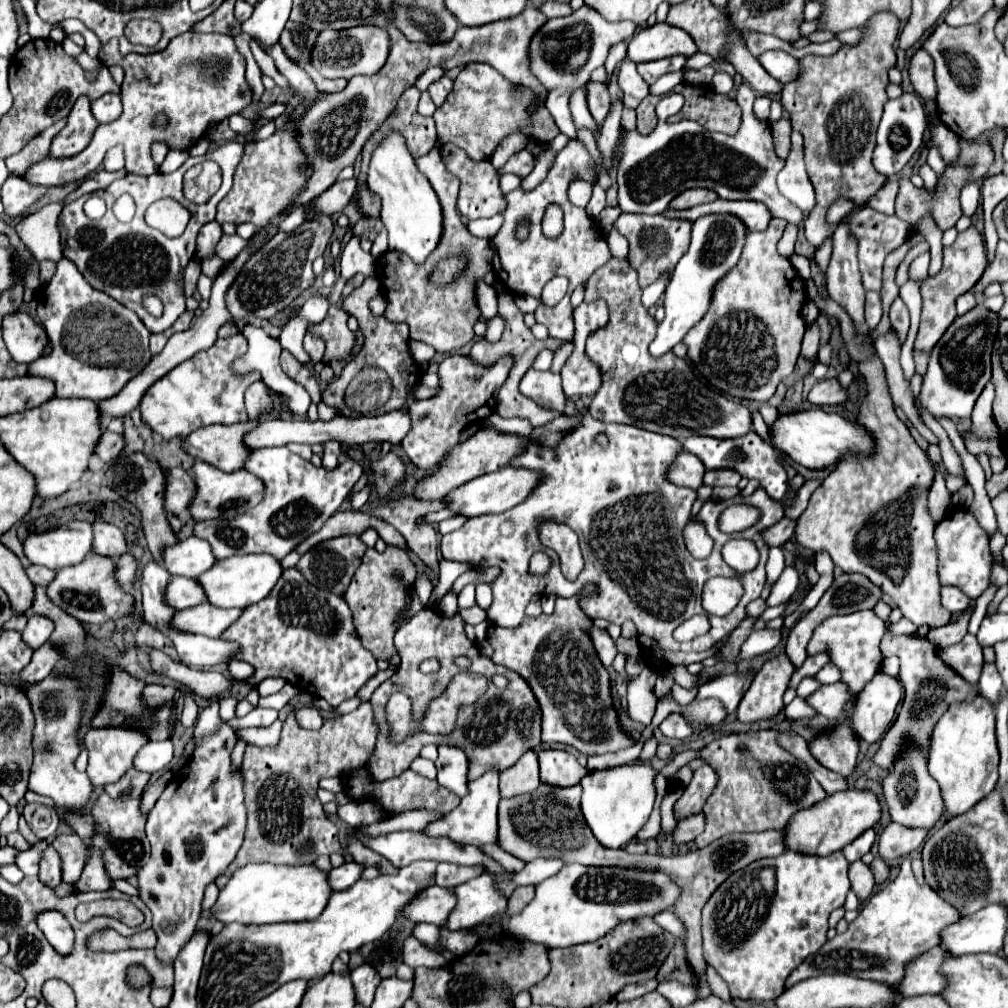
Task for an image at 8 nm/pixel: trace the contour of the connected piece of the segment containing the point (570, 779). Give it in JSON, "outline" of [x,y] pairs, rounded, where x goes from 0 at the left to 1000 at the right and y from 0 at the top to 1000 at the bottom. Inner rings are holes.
{"outline":[[[536,745],[536,773],[538,777],[554,779],[554,781],[565,781],[575,777],[575,773],[583,767],[581,761],[577,761],[567,747],[562,745]]]}

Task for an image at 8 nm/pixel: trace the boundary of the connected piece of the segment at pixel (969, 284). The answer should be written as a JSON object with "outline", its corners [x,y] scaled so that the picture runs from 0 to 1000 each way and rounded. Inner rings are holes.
{"outline":[[[960,225],[958,229],[950,231],[946,243],[937,247],[937,263],[933,271],[927,275],[919,275],[915,279],[915,285],[913,285],[915,316],[913,316],[907,348],[917,348],[917,350],[925,348],[925,344],[933,338],[940,322],[948,316],[948,305],[946,305],[948,295],[962,289],[972,279],[972,273],[976,271],[976,267],[978,267],[978,247],[976,247],[974,233],[966,225]]]}

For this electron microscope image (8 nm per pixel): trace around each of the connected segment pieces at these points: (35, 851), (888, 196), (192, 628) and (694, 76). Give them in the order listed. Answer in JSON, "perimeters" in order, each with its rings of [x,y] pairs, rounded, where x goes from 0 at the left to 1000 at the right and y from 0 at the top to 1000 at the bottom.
{"perimeters":[[[[38,834],[30,842],[18,846],[16,858],[24,864],[24,868],[30,868],[30,870],[38,868],[38,864],[40,864],[40,848],[42,848],[44,840],[48,840],[48,836],[46,834]]],[[[881,180],[869,193],[863,195],[863,199],[859,199],[863,205],[867,205],[873,211],[879,213],[887,213],[887,197],[891,193],[891,182],[889,180]]],[[[200,598],[190,604],[175,606],[173,622],[187,628],[218,632],[238,610],[240,604],[220,604],[210,602],[210,598]]],[[[704,64],[694,68],[694,70],[683,70],[681,72],[681,82],[685,82],[685,84],[704,84],[706,74],[708,74],[708,68]]]]}

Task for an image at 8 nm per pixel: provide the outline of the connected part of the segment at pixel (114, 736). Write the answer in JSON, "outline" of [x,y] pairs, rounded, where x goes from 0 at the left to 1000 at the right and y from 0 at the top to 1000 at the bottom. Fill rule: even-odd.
{"outline":[[[101,721],[101,723],[87,723],[83,731],[83,739],[87,741],[87,761],[85,769],[91,773],[93,781],[105,781],[115,777],[127,763],[131,763],[131,753],[147,737],[147,729],[139,723],[131,721]]]}

